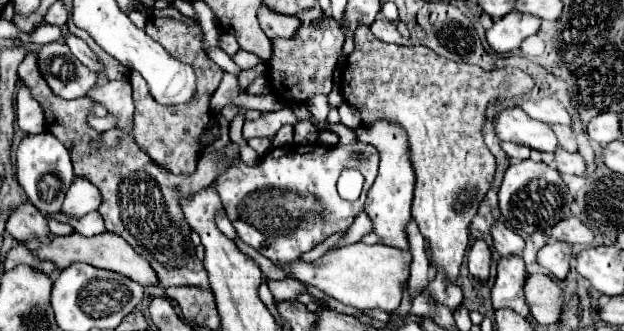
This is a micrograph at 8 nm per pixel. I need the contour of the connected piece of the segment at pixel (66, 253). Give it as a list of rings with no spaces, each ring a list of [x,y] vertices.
[[[72,232],[68,236],[54,236],[54,240],[50,244],[44,244],[38,250],[38,258],[54,262],[58,266],[58,270],[64,270],[66,266],[70,266],[74,262],[86,262],[94,268],[104,268],[104,270],[118,272],[122,276],[130,276],[130,280],[134,280],[142,286],[156,286],[158,284],[158,276],[152,270],[152,266],[122,236],[110,234],[110,232],[102,232],[92,238],[86,238],[78,232]]]

